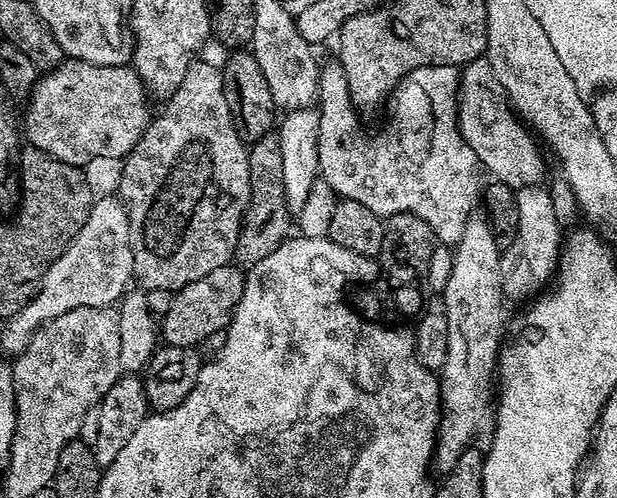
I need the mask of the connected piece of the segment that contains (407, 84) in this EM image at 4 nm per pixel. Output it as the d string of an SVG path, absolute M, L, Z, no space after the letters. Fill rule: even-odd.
M331 63L331 65L323 64L318 74L318 100L316 102L318 110L318 133L324 133L324 135L332 135L336 133L336 137L340 137L340 143L345 145L356 145L356 149L350 149L346 147L348 151L358 151L356 159L352 159L352 167L358 167L358 183L374 183L374 207L376 207L375 215L383 219L389 219L400 215L401 213L411 213L416 215L420 219L424 219L424 223L428 223L428 227L432 227L435 238L443 246L453 247L457 245L458 240L464 235L464 227L470 222L470 218L475 216L476 209L474 204L477 203L478 197L480 201L480 185L478 189L478 173L480 174L480 166L478 163L478 156L476 151L472 151L472 147L468 145L464 139L464 135L460 127L458 126L458 107L460 104L460 69L457 65L429 65L428 67L420 67L416 71L412 71L406 77L402 78L402 81L394 89L392 94L392 102L394 101L394 122L391 125L386 125L383 129L378 129L375 133L357 133L358 129L358 113L353 99L350 97L348 91L348 79L344 75L342 66L337 63ZM398 185L410 185L410 189L406 193L396 193L396 187Z

